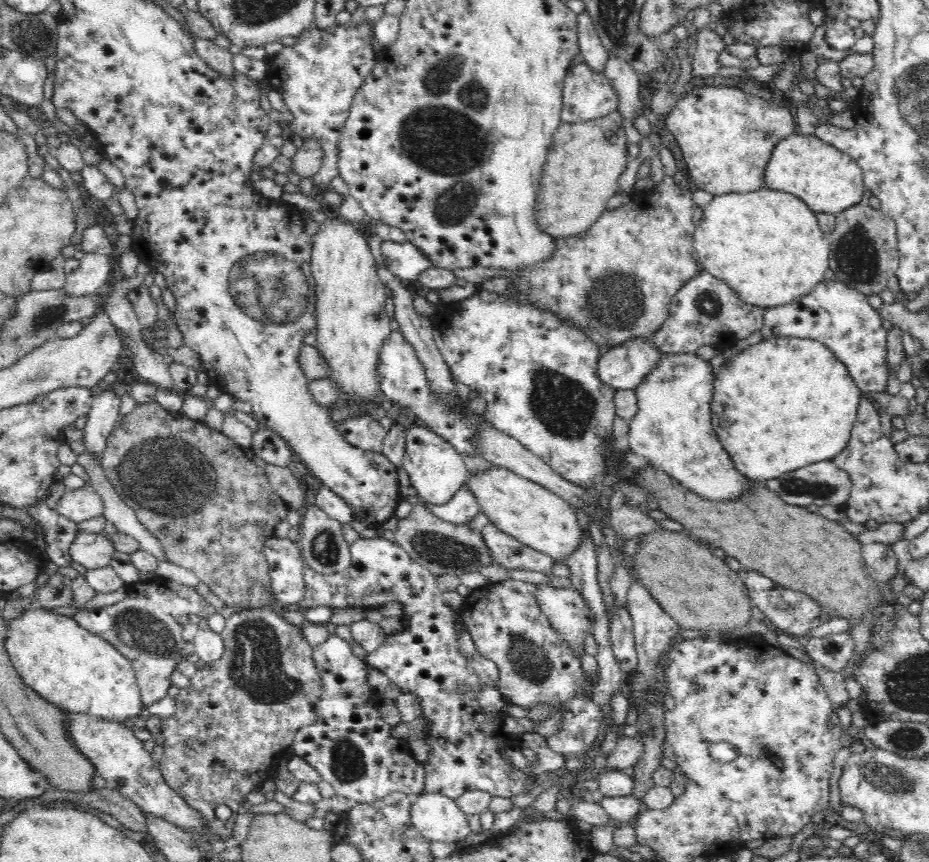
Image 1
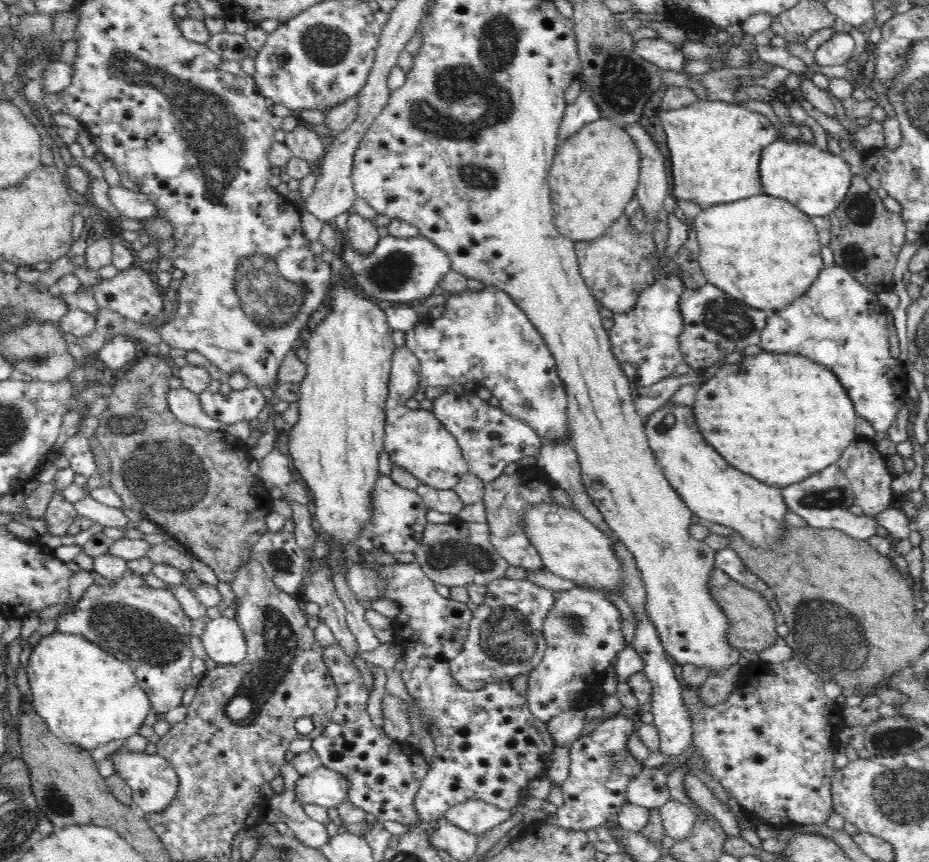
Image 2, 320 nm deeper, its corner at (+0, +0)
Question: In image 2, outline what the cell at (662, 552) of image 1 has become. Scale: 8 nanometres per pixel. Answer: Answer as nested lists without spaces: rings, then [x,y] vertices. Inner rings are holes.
[[[714,568],[709,576],[710,595],[716,601],[718,607],[728,617],[729,631],[727,637],[729,643],[736,649],[748,650],[748,652],[760,653],[766,648],[774,646],[777,641],[775,612],[768,606],[768,601],[758,592],[745,588],[742,584],[732,580],[724,571]]]

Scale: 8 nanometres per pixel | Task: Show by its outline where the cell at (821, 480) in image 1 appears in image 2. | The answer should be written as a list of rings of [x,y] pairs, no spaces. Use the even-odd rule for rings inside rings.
[[[832,464],[824,468],[820,474],[814,474],[798,484],[781,488],[787,508],[808,522],[810,527],[822,530],[840,530],[847,536],[856,540],[868,541],[875,536],[876,527],[879,526],[872,517],[854,516],[850,513],[850,507],[855,504],[855,497],[851,485],[844,471],[838,464]]]

